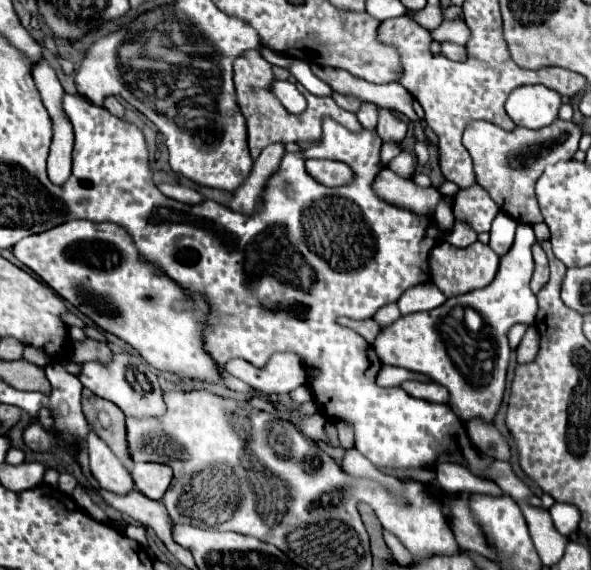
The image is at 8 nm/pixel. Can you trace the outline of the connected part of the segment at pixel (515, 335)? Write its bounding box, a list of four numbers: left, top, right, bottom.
[509,324,527,350]

